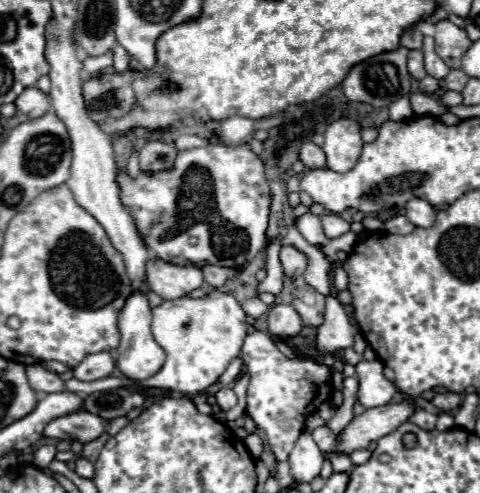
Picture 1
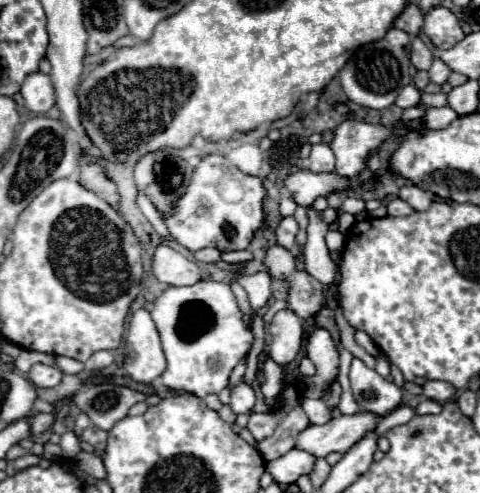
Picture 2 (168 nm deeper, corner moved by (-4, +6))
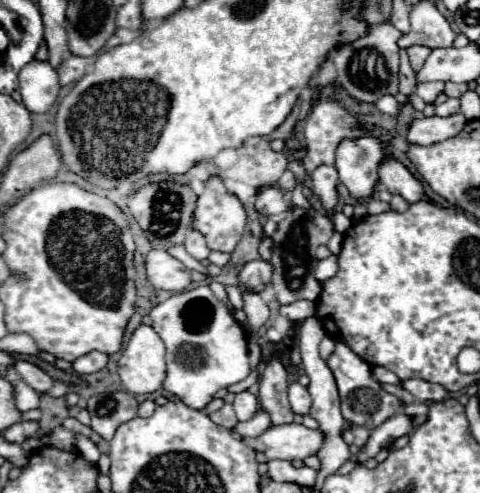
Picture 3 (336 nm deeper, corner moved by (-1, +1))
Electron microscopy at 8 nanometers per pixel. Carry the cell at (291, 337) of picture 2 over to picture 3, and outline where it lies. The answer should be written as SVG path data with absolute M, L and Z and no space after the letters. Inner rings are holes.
M274 354L270 362L266 364L264 376L260 380L260 404L262 408L270 414L272 424L282 426L282 424L292 424L294 422L294 412L290 410L288 404L288 372L282 362L280 354Z

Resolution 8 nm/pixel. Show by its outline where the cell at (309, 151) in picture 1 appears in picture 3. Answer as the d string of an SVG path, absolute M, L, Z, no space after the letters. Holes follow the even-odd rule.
M322 164L310 176L312 176L312 184L314 184L312 192L322 200L324 208L328 212L332 212L334 206L336 206L336 202L338 202L338 194L336 194L338 172L336 172L336 168Z

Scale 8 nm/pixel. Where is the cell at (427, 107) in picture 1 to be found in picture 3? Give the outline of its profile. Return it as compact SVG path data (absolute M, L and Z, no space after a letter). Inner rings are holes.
M382 96L378 102L376 102L376 108L384 114L390 114L390 116L398 116L402 106L398 104L398 100L394 96Z

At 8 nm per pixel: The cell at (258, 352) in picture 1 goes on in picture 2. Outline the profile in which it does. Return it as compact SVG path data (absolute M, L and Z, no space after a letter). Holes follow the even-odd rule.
M269 357L263 365L263 375L265 375L265 381L261 385L261 391L265 395L265 401L267 401L267 407L273 409L281 403L281 389L283 389L283 369Z

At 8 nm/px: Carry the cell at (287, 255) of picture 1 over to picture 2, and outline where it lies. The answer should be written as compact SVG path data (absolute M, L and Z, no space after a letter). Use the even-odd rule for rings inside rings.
M273 245L267 249L263 265L265 265L265 271L271 275L271 279L289 279L295 273L293 253L279 245Z

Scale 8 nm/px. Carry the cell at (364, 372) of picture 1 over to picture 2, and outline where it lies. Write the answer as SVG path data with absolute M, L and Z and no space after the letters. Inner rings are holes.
M353 357L349 367L349 381L355 401L363 411L377 413L379 417L391 413L401 403L401 389L389 383L377 371L369 369L361 359Z

